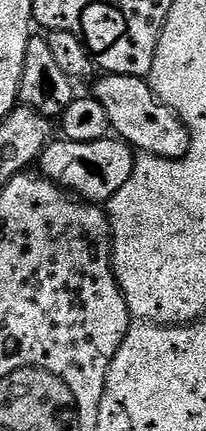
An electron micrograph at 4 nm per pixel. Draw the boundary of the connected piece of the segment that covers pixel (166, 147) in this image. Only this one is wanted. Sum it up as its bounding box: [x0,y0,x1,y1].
[94,73,188,157]

